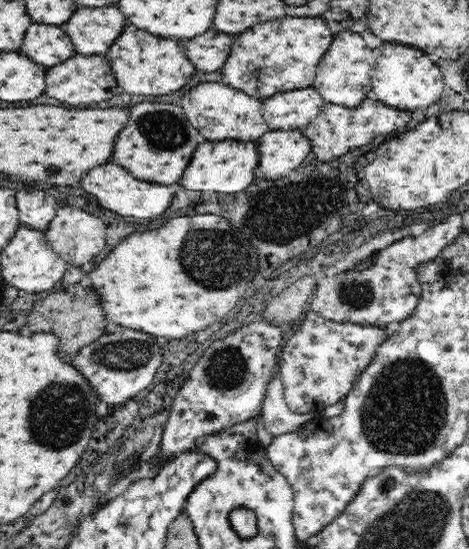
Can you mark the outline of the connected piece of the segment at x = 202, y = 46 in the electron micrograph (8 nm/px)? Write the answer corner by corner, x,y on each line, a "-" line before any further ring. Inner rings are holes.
214,29
184,43
186,59
200,71
219,72
231,46
232,36

